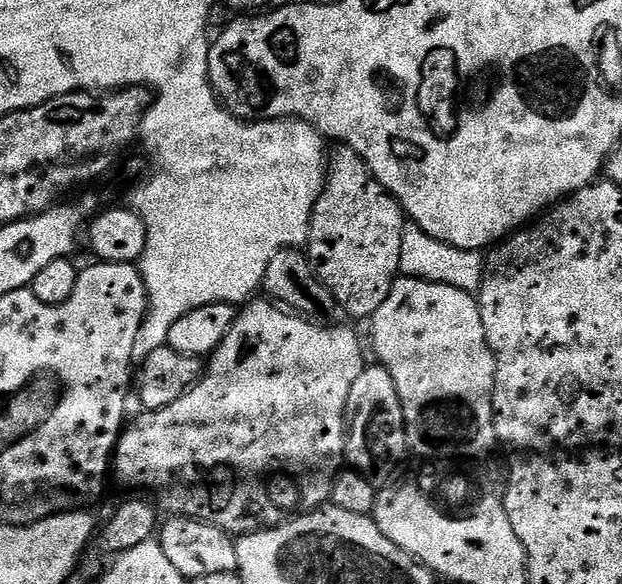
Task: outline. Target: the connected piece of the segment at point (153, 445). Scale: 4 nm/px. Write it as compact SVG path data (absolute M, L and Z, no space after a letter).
M272 301L256 302L249 302L239 308L238 317L230 333L226 333L226 341L222 341L222 345L218 345L218 349L212 352L203 368L200 380L192 386L192 390L178 401L174 401L174 405L166 405L166 409L149 410L144 413L148 415L138 416L133 423L131 420L120 433L114 456L115 478L117 475L126 486L145 487L146 490L156 494L155 502L161 508L164 506L173 516L186 515L189 519L204 519L215 527L221 527L233 537L248 535L265 527L279 527L285 522L286 517L293 513L315 511L329 502L333 476L328 475L328 471L335 472L341 466L339 463L345 458L346 408L350 389L354 381L358 381L366 366L360 339L350 328L321 325Z

